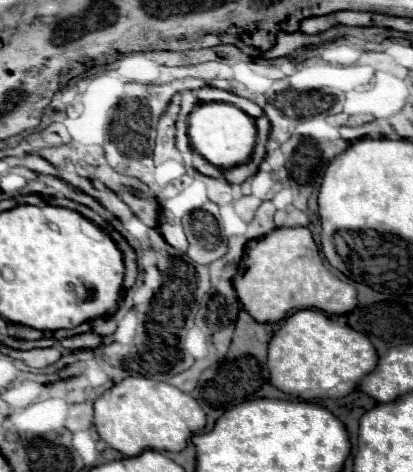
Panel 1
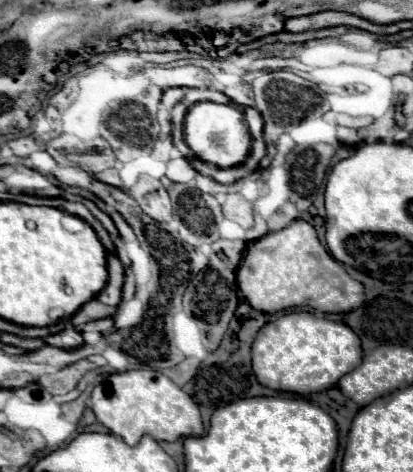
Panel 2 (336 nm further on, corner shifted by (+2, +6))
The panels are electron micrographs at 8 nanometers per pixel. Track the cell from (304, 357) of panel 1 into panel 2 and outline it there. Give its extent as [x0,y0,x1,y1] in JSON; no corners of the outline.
[251,312,361,394]

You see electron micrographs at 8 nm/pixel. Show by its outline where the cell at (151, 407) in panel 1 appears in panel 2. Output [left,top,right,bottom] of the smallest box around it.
[91,370,203,446]

